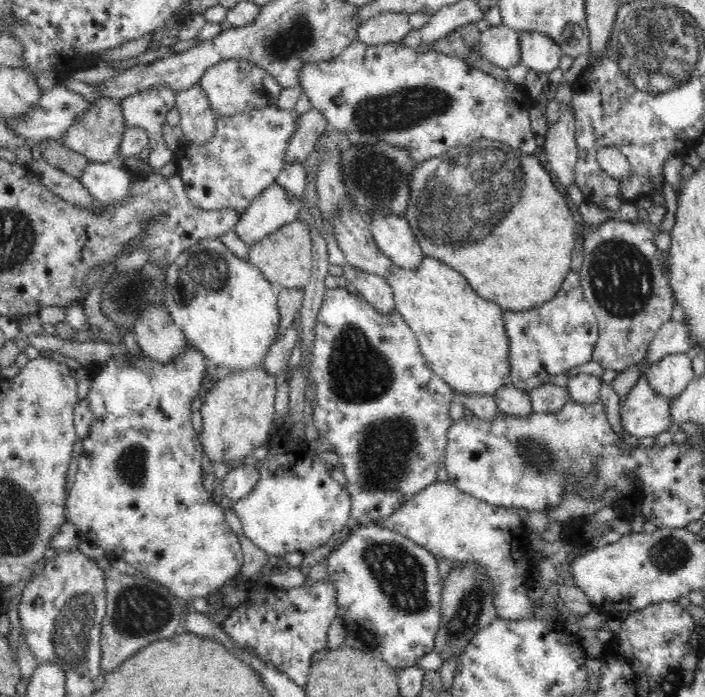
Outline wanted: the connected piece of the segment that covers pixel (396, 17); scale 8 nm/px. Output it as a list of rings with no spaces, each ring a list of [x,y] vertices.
[[[388,11],[372,16],[358,27],[357,40],[368,46],[398,43],[412,29],[408,16],[408,13]]]

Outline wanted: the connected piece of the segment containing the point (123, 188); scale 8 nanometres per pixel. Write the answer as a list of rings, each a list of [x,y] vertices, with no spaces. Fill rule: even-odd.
[[[90,162],[80,176],[80,183],[102,205],[120,204],[130,194],[132,176],[117,162]]]

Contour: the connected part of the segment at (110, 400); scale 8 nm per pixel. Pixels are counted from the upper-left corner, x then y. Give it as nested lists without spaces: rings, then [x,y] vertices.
[[[190,344],[183,354],[180,354],[169,364],[156,363],[150,357],[146,357],[144,353],[142,353],[142,356],[142,359],[136,361],[128,361],[126,357],[118,357],[91,373],[87,400],[94,420],[91,422],[86,438],[83,438],[82,454],[80,454],[78,460],[78,473],[75,475],[75,482],[67,495],[65,518],[68,522],[75,524],[79,538],[82,541],[87,541],[102,548],[107,558],[112,562],[120,558],[126,560],[128,564],[132,564],[136,568],[137,574],[157,581],[158,584],[171,590],[176,597],[188,601],[198,597],[206,598],[211,592],[221,587],[226,579],[236,576],[240,572],[243,563],[238,536],[226,522],[224,509],[212,500],[212,494],[207,493],[202,485],[204,480],[201,464],[203,448],[199,434],[192,427],[192,421],[190,420],[190,414],[194,411],[191,408],[192,398],[198,398],[198,395],[201,394],[200,384],[202,384],[202,379],[207,374],[206,357],[200,353],[200,350],[194,349]]]

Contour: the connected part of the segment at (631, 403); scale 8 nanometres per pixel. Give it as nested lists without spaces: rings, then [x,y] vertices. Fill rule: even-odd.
[[[641,376],[624,402],[620,403],[623,430],[638,439],[645,436],[656,437],[668,431],[673,422],[670,418],[672,402],[674,400],[666,399],[652,390],[645,376]]]

